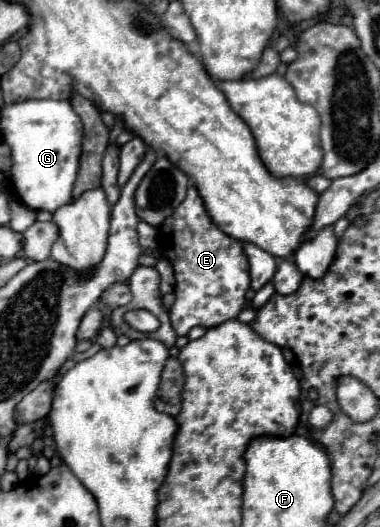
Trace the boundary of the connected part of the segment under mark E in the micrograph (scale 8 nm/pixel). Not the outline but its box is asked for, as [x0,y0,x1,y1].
[158,185,250,335]

